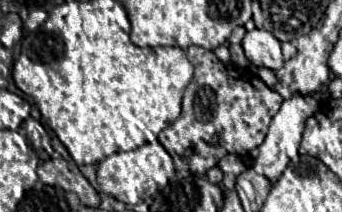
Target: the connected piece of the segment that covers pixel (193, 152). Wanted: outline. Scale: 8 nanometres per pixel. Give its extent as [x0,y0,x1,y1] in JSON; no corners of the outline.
[159,46,283,174]

